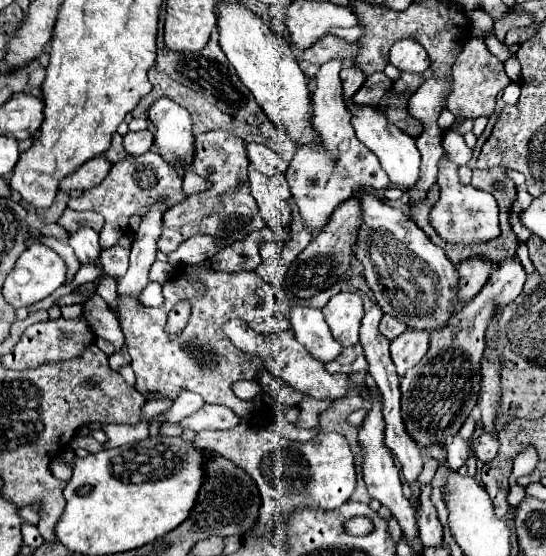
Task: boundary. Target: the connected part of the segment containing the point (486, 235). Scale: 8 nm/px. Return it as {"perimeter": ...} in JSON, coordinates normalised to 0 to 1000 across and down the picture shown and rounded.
{"perimeter":[[[813,281],[802,291],[802,331],[806,331],[806,360],[788,381],[788,396],[802,424],[817,435],[846,435],[846,439],[875,439],[875,435],[897,435],[912,428],[912,371],[901,349],[868,338],[864,331],[850,335],[839,324],[839,299]]]}

